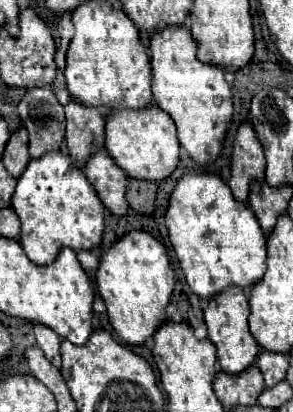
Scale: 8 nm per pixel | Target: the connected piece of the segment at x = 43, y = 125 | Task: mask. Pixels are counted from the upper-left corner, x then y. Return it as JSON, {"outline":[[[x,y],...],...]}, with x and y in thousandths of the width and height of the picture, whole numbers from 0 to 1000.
{"outline":[[[109,214],[61,252],[61,277],[102,330],[102,379],[130,383],[164,364],[198,364],[218,340],[225,286],[171,214]]]}

